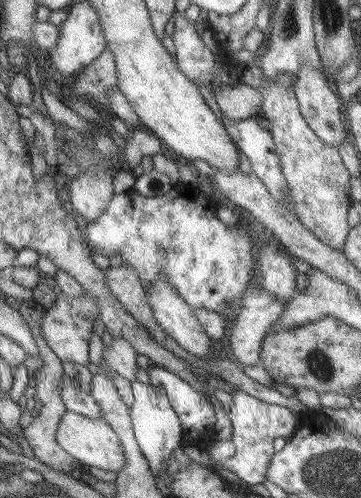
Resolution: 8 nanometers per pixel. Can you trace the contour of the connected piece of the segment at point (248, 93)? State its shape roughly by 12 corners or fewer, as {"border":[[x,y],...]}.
{"border":[[240,82],[213,95],[233,121],[262,112],[263,96]]}

